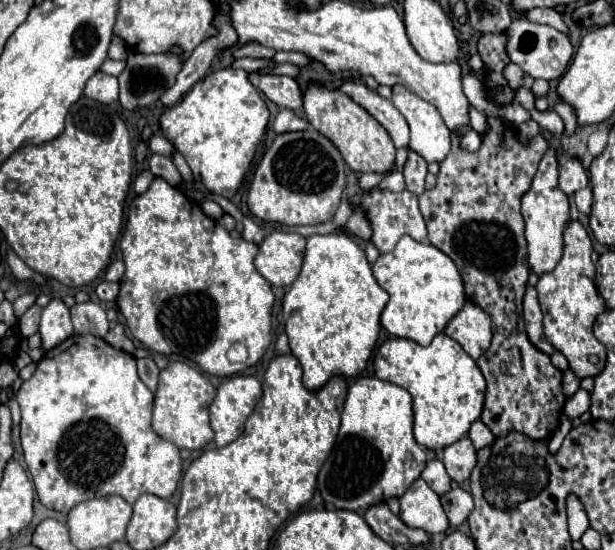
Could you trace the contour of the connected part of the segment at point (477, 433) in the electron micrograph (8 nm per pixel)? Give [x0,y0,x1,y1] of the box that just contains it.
[469,420,495,450]

